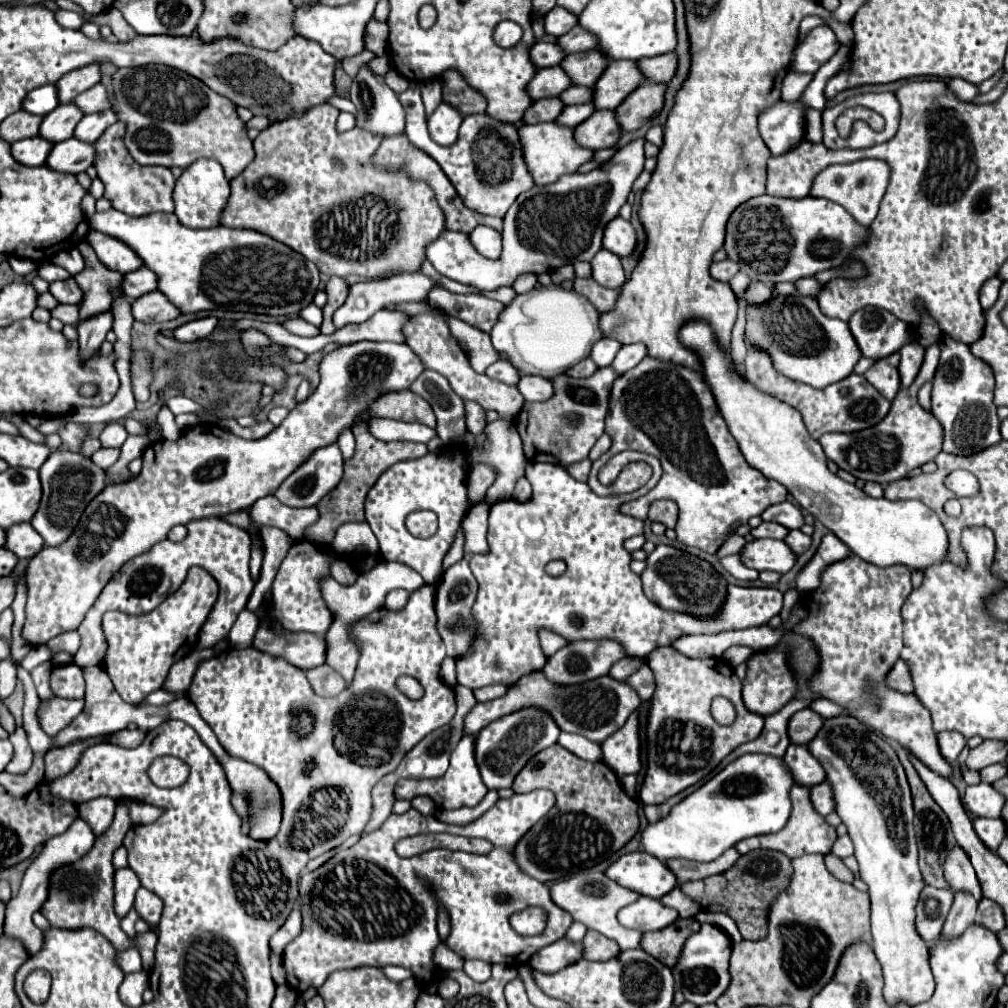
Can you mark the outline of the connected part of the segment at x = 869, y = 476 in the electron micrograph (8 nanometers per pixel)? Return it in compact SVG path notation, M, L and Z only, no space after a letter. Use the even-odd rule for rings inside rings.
M934 343L926 348L924 363L922 363L918 377L914 379L914 383L908 389L898 391L884 421L880 421L878 425L874 425L870 429L858 431L858 433L822 435L822 449L830 461L834 461L840 469L846 469L848 473L852 473L854 477L858 477L862 481L876 481L876 483L864 485L864 491L872 497L882 497L884 483L902 479L902 475L906 475L908 469L922 467L924 463L932 461L942 451L942 427L940 427L938 419L932 413L924 411L916 401L918 389L934 377L934 371L939 364L940 352L939 343Z

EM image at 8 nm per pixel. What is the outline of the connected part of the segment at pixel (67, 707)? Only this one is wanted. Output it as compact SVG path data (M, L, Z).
M54 697L50 701L40 703L38 717L46 735L56 737L60 729L64 729L84 707L84 699L62 699Z

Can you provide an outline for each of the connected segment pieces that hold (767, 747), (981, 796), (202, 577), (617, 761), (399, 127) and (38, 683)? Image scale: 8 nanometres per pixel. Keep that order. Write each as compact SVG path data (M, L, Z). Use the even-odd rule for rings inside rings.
M793 699L784 707L780 709L778 713L772 713L766 717L766 725L760 733L760 737L756 737L756 741L750 741L750 743L744 743L740 747L736 747L726 759L724 759L724 765L730 763L732 759L738 759L740 755L746 755L746 753L764 753L764 755L776 755L776 757L784 757L788 745L790 745L790 739L788 739L788 733L786 733L786 725L788 725L788 719L802 707L809 707L813 699Z
M978 783L966 787L964 793L964 807L972 817L1000 817L1000 811L1004 807L1004 797L992 789L988 783Z
M192 567L180 589L168 595L146 615L126 615L108 611L102 631L108 643L102 667L126 703L140 703L148 693L162 687L172 663L188 657L196 649L196 635L218 597L216 579L202 567Z
M636 713L626 721L626 725L602 743L604 763L616 771L618 777L638 773L640 769L640 741Z
M362 65L360 73L356 75L352 89L350 89L350 101L356 105L356 127L364 131L372 131L380 137L392 137L404 133L404 107L400 105L398 95L384 83L384 77L374 75L366 65Z
M46 662L31 671L31 677L41 700L48 700L54 695L50 687L51 662Z

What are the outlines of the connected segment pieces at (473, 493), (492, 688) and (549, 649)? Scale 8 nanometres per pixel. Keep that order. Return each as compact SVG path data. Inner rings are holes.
M472 465L472 469L470 469L470 487L468 487L470 505L476 505L484 497L486 489L494 483L494 477L496 477L494 469L490 469L486 465Z
M488 685L488 687L474 689L476 699L494 699L494 697L506 695L506 693L508 693L508 687L504 687L504 685Z
M541 629L538 636L541 648L547 657L554 655L556 651L567 644L562 636L545 629Z

